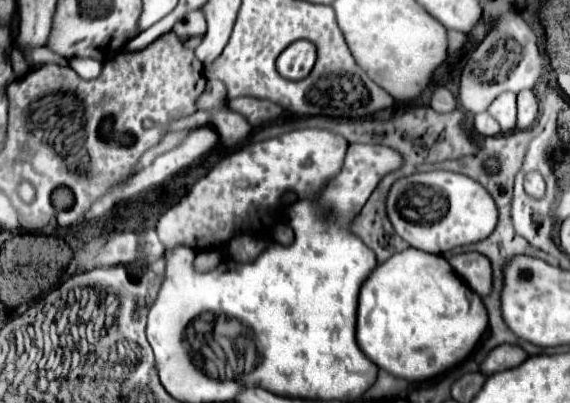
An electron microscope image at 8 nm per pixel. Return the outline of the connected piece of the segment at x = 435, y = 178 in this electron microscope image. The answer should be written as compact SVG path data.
M450 171L416 173L398 179L388 193L388 217L396 233L410 247L434 255L442 255L452 247L478 243L486 239L498 223L498 211L490 193L474 179Z

